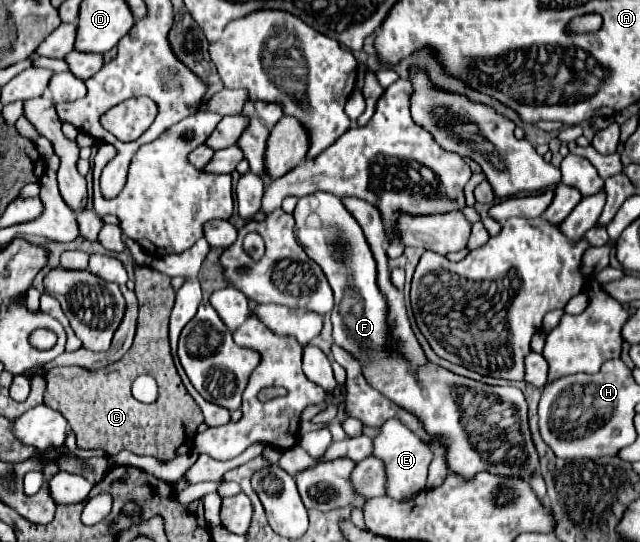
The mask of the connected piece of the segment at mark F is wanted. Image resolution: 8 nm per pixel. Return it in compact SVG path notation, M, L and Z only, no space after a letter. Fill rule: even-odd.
M313 192L299 198L293 216L297 222L294 234L297 234L299 244L303 246L307 256L321 266L335 294L335 308L331 312L333 342L347 350L359 362L367 382L391 402L411 412L431 438L441 438L449 472L461 476L463 480L471 480L479 472L531 480L531 476L539 470L539 456L531 438L527 422L527 400L523 392L513 384L487 384L485 390L485 384L461 378L433 362L427 362L419 368L407 364L409 360L395 348L397 338L391 334L391 322L387 318L387 298L377 286L377 264L361 226L357 226L357 220L345 210L345 206L341 206L341 200L329 192ZM453 386L469 386L477 392L481 390L481 394L497 394L503 408L511 410L505 412L505 416L499 414L503 422L499 420L485 424L485 450L479 450L471 444L469 434L461 424L461 408L455 402L457 394L453 392Z

